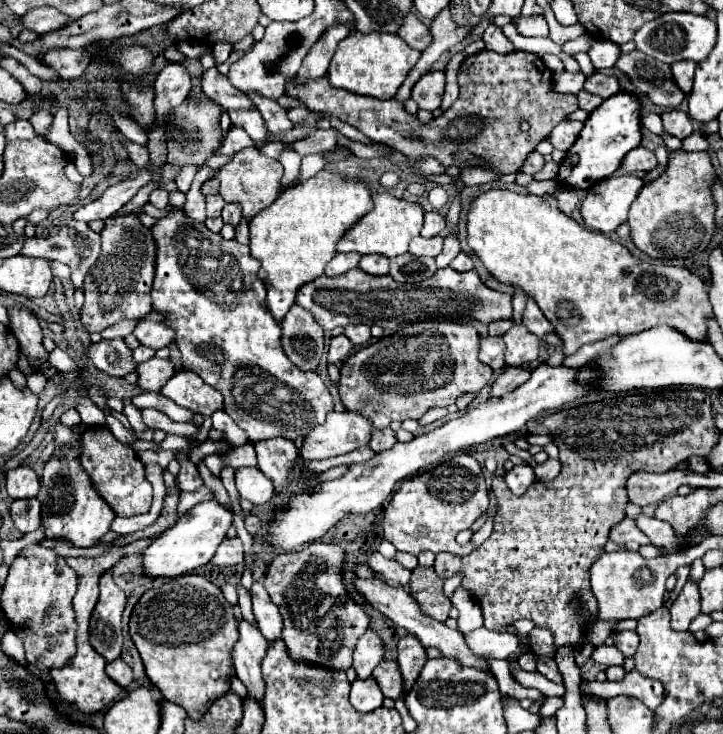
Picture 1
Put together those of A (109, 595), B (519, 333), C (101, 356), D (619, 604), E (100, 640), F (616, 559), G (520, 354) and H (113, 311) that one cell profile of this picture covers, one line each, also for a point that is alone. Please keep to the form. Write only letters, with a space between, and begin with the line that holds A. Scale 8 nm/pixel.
A E
B G
C
D F
H

